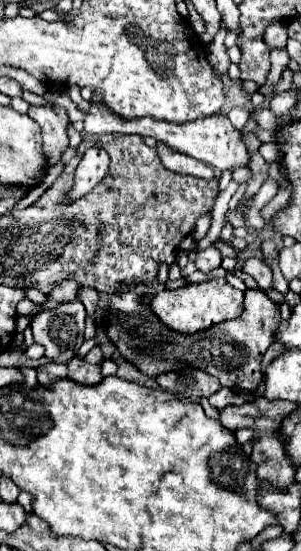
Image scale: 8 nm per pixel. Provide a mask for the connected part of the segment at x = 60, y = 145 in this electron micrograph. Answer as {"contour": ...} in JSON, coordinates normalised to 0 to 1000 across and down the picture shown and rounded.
{"contour":[[[136,191],[136,194],[96,194],[90,209],[130,223],[136,245],[143,245],[143,278],[163,292],[163,299],[196,296],[209,274],[229,267],[229,209],[196,191]]]}

